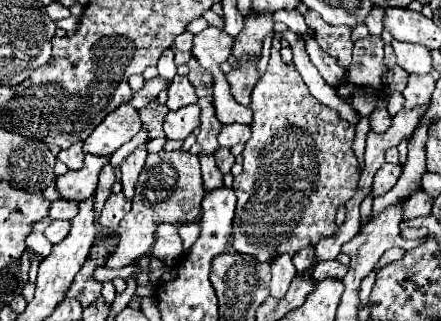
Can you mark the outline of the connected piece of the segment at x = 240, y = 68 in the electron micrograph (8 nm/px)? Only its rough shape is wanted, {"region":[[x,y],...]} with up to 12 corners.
{"region":[[261,55],[237,57],[225,75],[239,105],[251,103]]}

